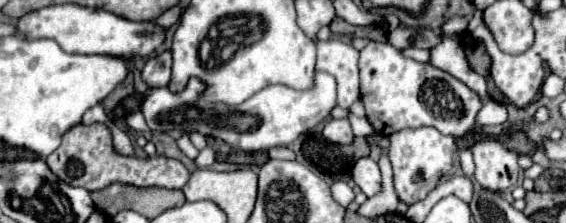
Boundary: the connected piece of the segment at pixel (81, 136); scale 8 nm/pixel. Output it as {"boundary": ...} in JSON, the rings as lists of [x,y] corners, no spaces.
{"boundary":[[[104,123],[76,125],[64,133],[60,147],[46,157],[50,171],[72,187],[84,187],[88,191],[100,191],[112,183],[134,187],[166,187],[182,189],[190,177],[188,169],[178,161],[164,155],[156,157],[122,157],[110,143],[110,129]]]}

